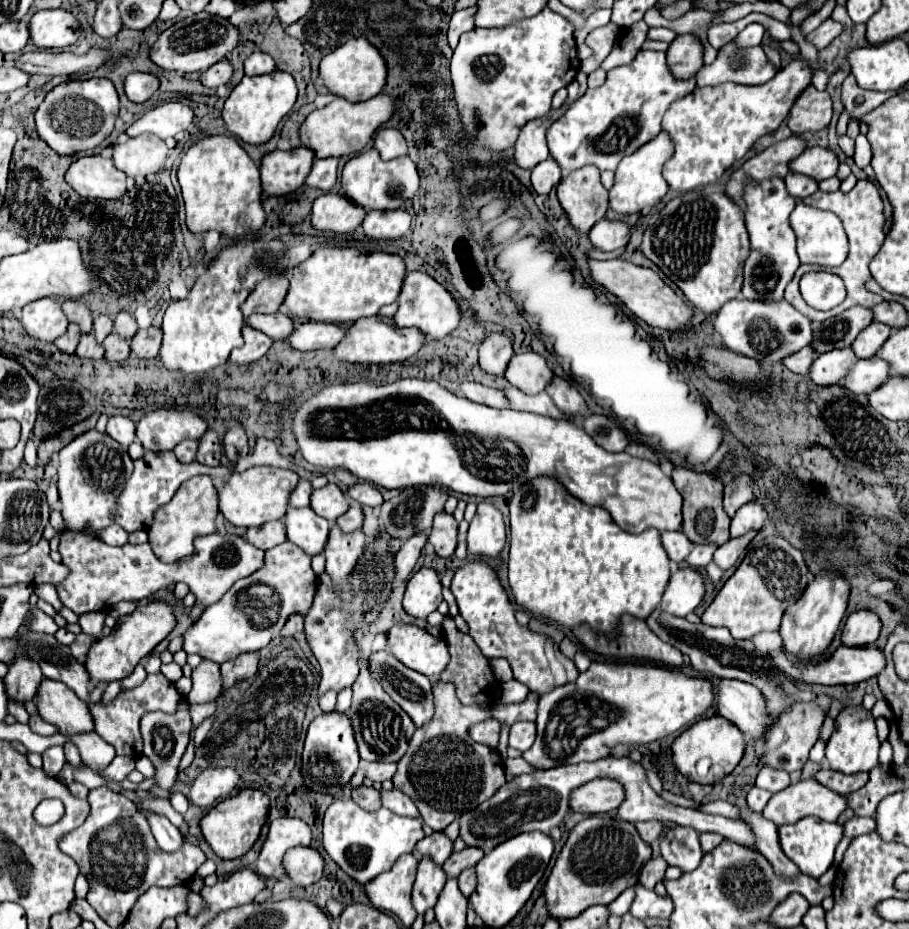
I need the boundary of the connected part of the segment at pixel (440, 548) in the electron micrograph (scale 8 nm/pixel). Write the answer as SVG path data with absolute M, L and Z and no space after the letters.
M446 512L436 514L428 542L434 546L434 550L440 558L452 558L454 556L454 550L458 544L456 536L458 536L458 522L454 520L454 516L450 516Z

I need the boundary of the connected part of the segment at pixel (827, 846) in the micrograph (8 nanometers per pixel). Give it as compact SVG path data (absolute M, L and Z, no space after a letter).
M802 818L796 824L784 824L778 826L778 838L784 854L800 868L802 874L808 874L812 878L820 878L834 860L834 850L838 842L842 840L842 826L840 824L830 824L820 818Z

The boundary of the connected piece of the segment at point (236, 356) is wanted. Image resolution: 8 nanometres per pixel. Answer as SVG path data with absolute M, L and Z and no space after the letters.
M250 326L242 328L242 338L244 338L244 346L234 348L230 354L232 364L252 364L260 360L272 346L272 338L268 338L264 332L258 332Z

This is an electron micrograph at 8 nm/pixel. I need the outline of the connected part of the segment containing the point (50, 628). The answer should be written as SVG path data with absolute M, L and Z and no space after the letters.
M32 608L30 610L34 616L32 618L36 618L36 620L32 620L32 624L30 624L30 630L32 632L44 632L44 634L54 634L56 630L58 630L58 626L56 626L56 622L50 618L50 616L46 616L42 610L38 610L38 608Z

